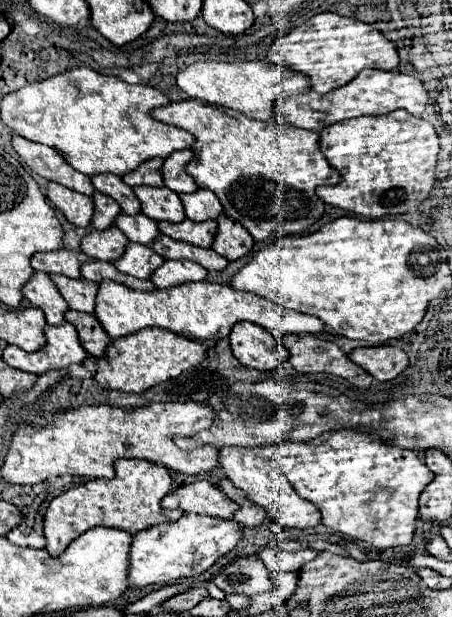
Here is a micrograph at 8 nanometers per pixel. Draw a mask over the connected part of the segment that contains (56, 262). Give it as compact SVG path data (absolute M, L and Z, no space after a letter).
M59 249L51 253L35 253L31 257L31 267L35 271L43 273L59 273L71 279L79 279L81 265L87 263L89 257L81 251L69 251L69 249Z

